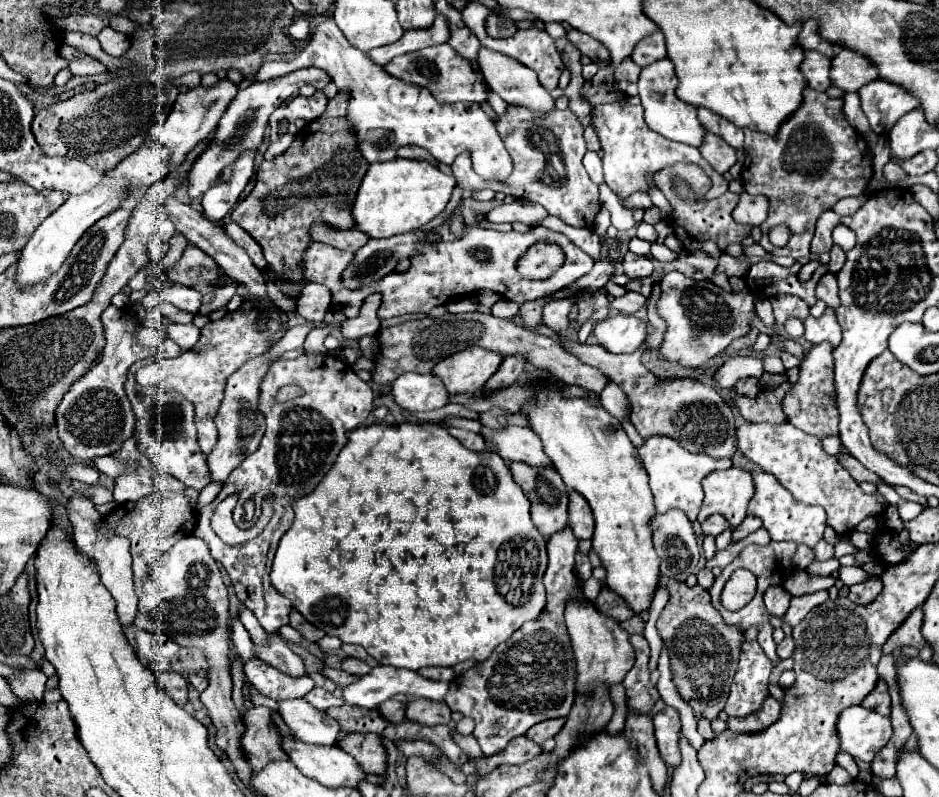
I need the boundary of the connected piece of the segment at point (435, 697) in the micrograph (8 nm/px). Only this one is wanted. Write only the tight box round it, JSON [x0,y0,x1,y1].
[344,665,450,709]

